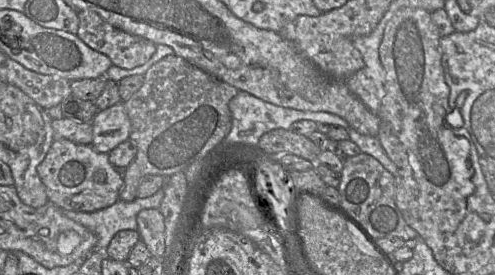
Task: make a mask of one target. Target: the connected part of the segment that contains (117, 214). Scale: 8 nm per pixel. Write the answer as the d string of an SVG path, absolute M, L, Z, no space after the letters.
M164 189L147 198L131 202L118 200L113 205L95 212L62 210L64 215L83 225L97 237L94 251L106 250L114 235L121 230L138 230L137 215L144 209L159 209Z

